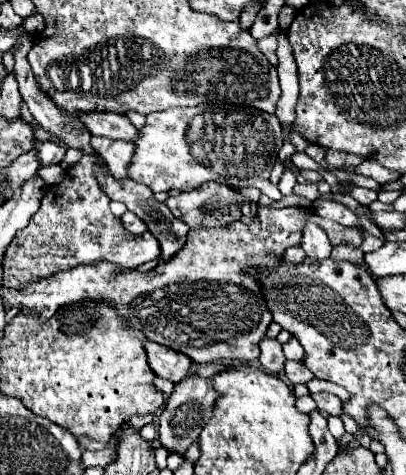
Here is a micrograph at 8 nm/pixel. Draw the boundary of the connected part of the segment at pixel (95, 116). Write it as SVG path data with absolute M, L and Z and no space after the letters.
M89 113L89 117L81 117L81 121L99 137L113 137L121 141L137 141L139 137L139 129L135 129L127 117L117 117L115 113Z

